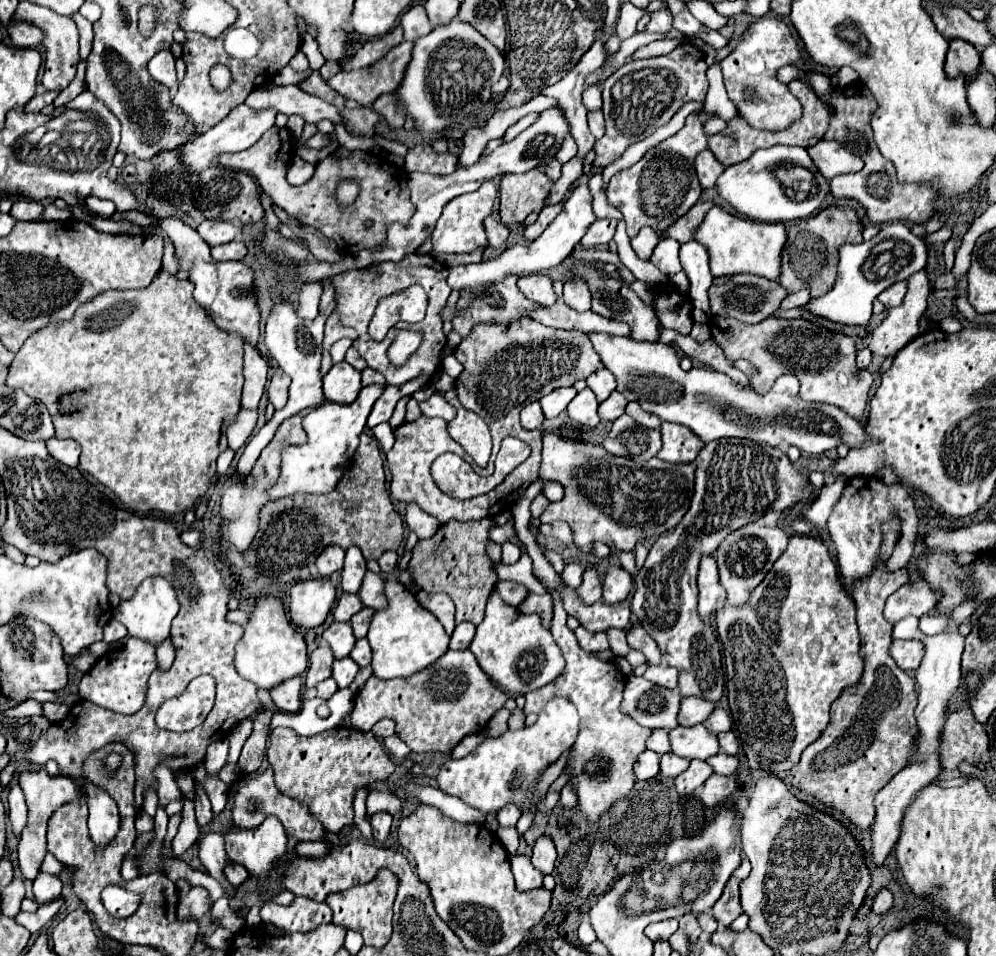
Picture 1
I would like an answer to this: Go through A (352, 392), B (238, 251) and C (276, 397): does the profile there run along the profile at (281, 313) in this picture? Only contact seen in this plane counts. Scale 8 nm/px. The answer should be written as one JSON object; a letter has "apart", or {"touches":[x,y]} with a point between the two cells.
{"A":{"touches":[322,388]},"B":"apart","C":{"touches":[288,386]}}

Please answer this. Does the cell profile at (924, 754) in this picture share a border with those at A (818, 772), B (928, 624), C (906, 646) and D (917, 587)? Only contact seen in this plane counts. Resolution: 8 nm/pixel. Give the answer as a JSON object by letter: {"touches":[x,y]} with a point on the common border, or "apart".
{"A":{"touches":[912,756]},"B":{"touches":[933,633]},"C":{"touches":[916,641]},"D":{"touches":[905,617]}}

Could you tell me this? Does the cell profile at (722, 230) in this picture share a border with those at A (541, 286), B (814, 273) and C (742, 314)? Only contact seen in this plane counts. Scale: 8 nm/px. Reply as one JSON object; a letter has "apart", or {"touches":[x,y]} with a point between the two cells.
{"A":"apart","B":{"touches":[781,252]},"C":{"touches":[747,273]}}

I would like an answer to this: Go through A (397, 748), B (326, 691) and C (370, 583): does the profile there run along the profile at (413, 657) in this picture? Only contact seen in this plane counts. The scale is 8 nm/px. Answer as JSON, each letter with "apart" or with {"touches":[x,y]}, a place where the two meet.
{"A":"apart","B":"apart","C":{"touches":[384,597]}}

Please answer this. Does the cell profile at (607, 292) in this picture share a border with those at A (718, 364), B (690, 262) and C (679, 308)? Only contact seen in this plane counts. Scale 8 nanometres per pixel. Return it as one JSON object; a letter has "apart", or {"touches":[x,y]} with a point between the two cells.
{"A":{"touches":[659,333]},"B":"apart","C":{"touches":[657,315]}}

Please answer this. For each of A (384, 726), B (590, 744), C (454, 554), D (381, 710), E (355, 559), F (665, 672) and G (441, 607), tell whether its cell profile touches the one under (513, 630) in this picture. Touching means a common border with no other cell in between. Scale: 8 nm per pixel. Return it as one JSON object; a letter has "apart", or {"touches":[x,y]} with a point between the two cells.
{"A":"apart","B":{"touches":[560,670]},"C":{"touches":[485,607]},"D":{"touches":[486,672]},"E":"apart","F":"apart","G":"apart"}

